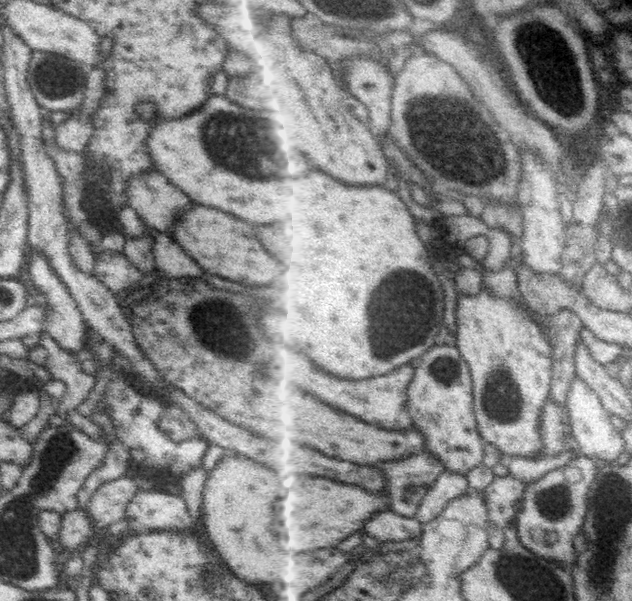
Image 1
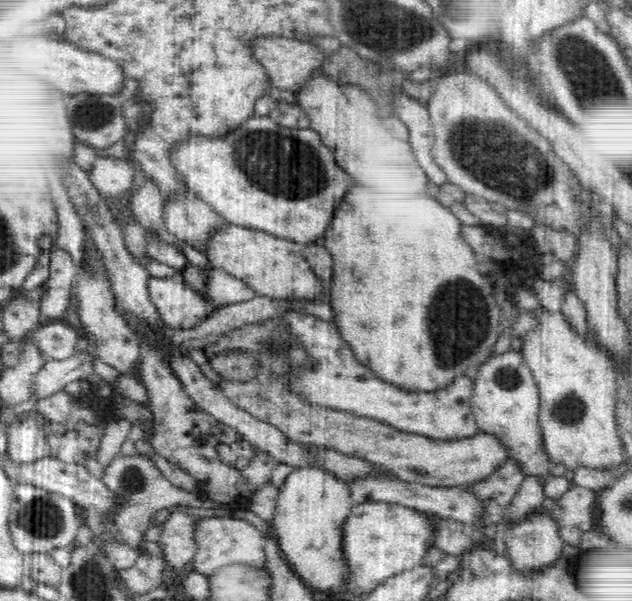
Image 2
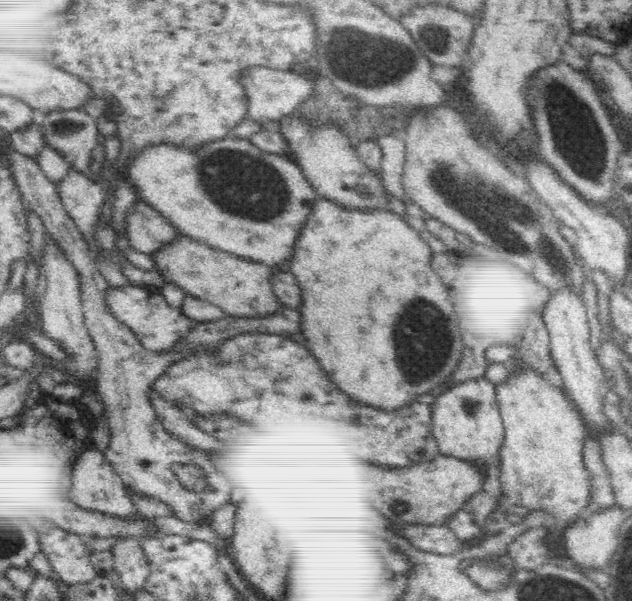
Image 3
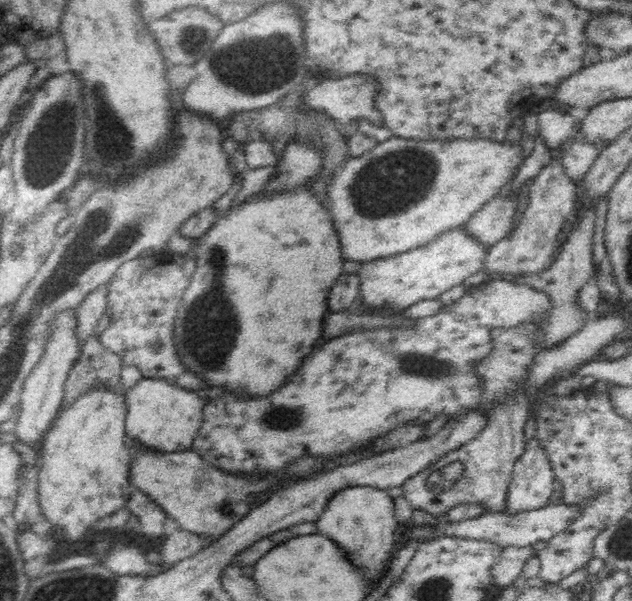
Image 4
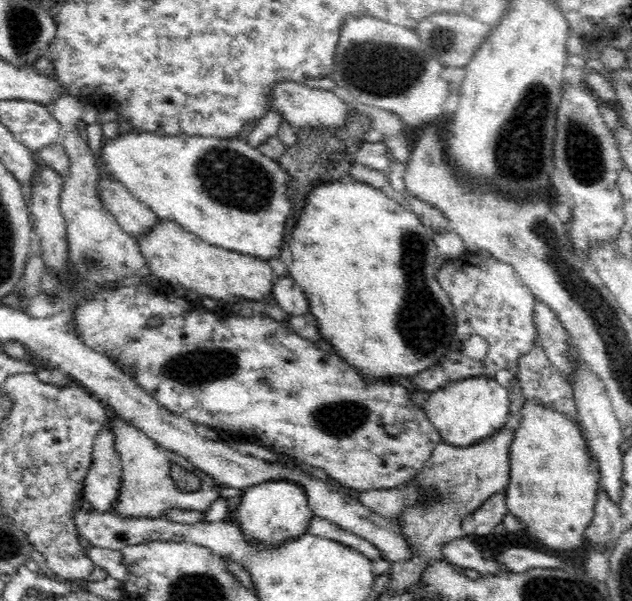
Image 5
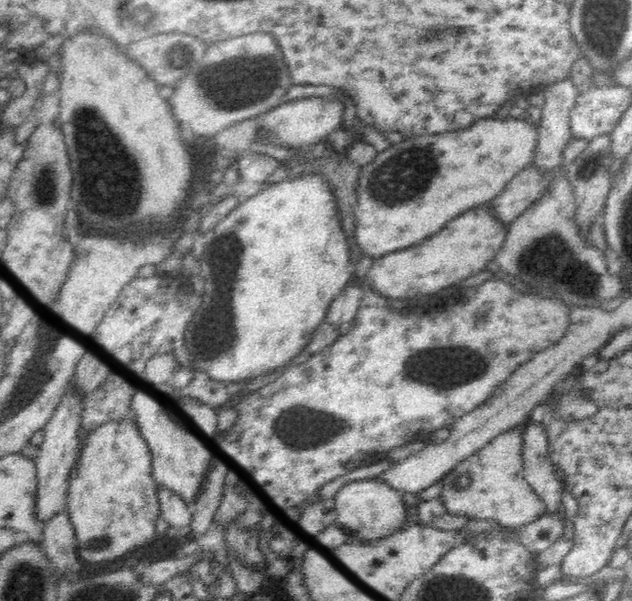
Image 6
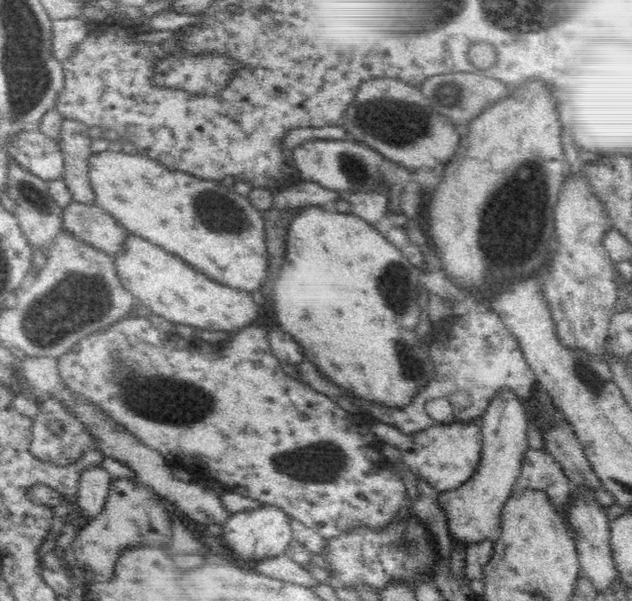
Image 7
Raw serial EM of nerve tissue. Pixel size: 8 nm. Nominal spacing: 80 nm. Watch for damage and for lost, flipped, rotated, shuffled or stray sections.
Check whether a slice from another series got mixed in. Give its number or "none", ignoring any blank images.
none

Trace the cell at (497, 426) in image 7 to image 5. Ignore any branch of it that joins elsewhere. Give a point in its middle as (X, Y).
(463, 478)

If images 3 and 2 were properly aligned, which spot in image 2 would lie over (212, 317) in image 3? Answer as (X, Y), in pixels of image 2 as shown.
(247, 295)

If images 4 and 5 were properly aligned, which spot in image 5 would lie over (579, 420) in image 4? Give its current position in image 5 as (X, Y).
(52, 420)

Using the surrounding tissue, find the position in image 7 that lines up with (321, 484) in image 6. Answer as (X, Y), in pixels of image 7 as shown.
(300, 519)

